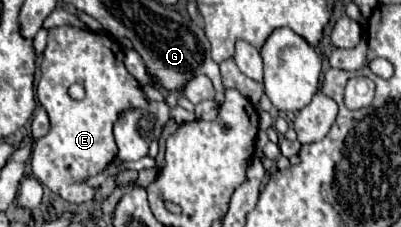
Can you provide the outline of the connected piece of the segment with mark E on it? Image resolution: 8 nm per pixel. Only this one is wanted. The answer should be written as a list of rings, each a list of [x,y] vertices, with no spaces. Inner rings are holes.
[[[63,25],[49,31],[49,43],[43,53],[41,61],[41,79],[37,83],[37,97],[43,109],[49,115],[51,129],[45,137],[35,141],[33,153],[31,153],[31,167],[33,175],[49,187],[53,193],[61,195],[69,203],[83,203],[89,201],[95,193],[95,189],[83,185],[83,179],[95,173],[101,173],[117,155],[117,145],[113,141],[113,125],[117,117],[127,109],[143,109],[147,107],[147,97],[139,85],[139,81],[129,75],[129,71],[123,65],[123,51],[119,49],[119,43],[113,35],[91,31],[91,29],[79,29],[73,25]],[[71,85],[83,85],[85,87],[85,99],[73,101],[69,99],[67,91]]]

